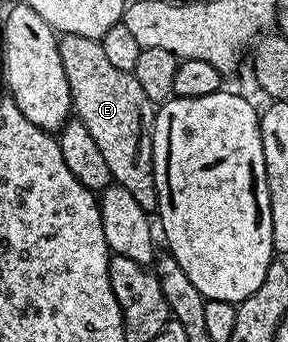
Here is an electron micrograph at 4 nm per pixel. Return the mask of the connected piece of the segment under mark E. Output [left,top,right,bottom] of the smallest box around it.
[59,34,156,214]

